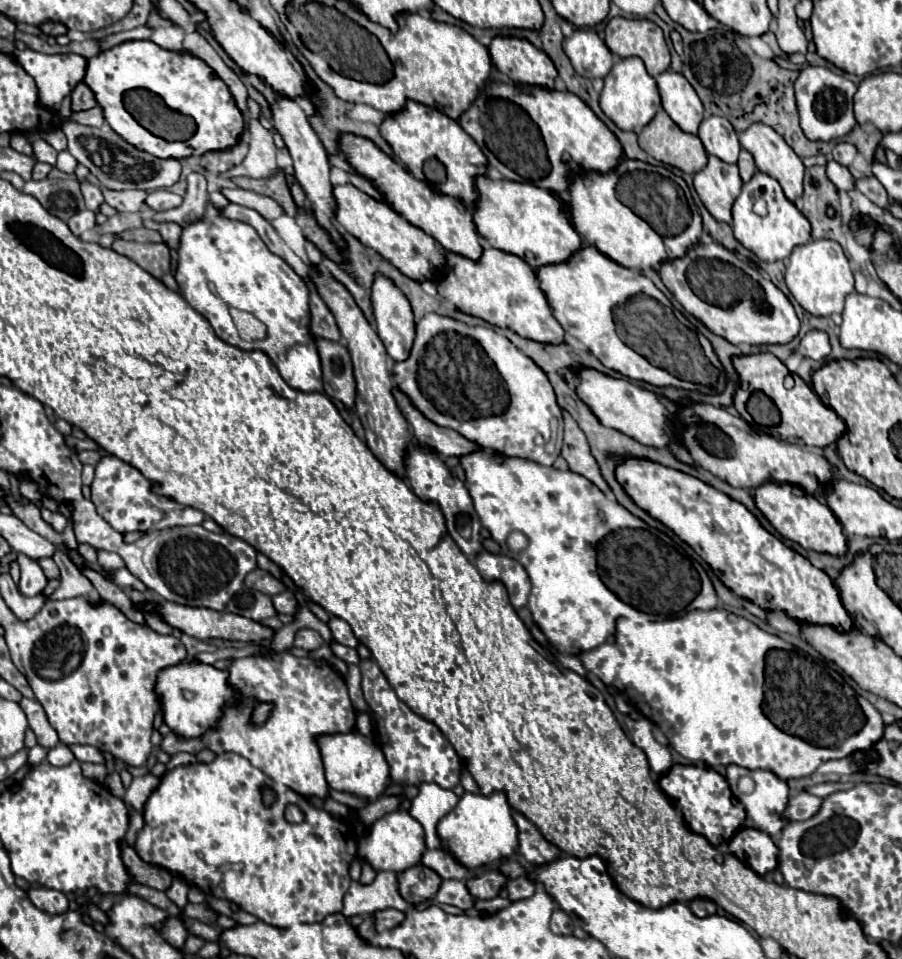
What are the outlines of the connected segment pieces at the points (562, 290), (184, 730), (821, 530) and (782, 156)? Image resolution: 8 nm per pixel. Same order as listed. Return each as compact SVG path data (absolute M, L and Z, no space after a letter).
M584 245L584 249L580 249L580 253L574 253L568 261L542 267L538 271L538 279L540 279L542 291L546 293L550 305L554 309L554 317L560 321L564 331L570 333L572 337L580 339L600 359L600 363L604 367L614 369L628 379L644 381L644 383L650 383L656 387L676 387L676 389L686 389L686 391L700 391L698 385L680 381L674 375L670 375L668 371L650 365L642 355L634 353L634 349L630 349L626 343L622 343L616 333L614 309L618 305L624 305L628 301L628 297L644 293L648 297L658 299L664 305L670 305L666 295L648 277L644 277L628 267L616 265L616 261L602 255L592 245Z
M184 661L184 665L176 665L172 669L164 669L160 673L160 681L156 691L162 697L162 711L166 725L182 737L200 737L208 727L216 725L222 707L232 703L232 689L226 685L226 671L218 671L210 665L202 665L196 661Z
M760 485L760 489L756 489L754 493L754 499L758 509L782 537L818 553L830 553L838 557L844 557L848 553L848 539L836 515L826 503L804 493L804 489L800 489L798 485Z
M752 123L746 131L738 133L738 141L740 145L750 151L754 155L754 161L756 161L756 167L758 171L762 173L768 173L770 177L774 177L782 189L784 189L784 195L794 201L796 197L802 195L802 177L804 177L804 163L802 159L792 151L792 147L784 141L782 135L778 135L772 127L764 125L764 123Z

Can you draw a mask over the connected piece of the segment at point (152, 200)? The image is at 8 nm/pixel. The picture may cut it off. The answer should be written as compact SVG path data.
M156 191L156 193L150 193L146 197L146 203L152 211L168 211L168 209L176 209L180 203L182 203L182 197L180 195L174 195L170 191Z

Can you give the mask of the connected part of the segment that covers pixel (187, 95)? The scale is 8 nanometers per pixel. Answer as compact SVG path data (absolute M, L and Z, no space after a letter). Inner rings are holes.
M126 41L108 51L100 51L96 57L88 59L84 81L94 91L96 101L102 105L108 125L128 143L156 157L184 159L190 155L200 157L208 151L224 151L236 145L244 133L242 111L236 107L236 101L224 81L220 81L220 77L216 77L208 65L188 53L164 51L152 41ZM130 89L152 91L160 95L168 107L174 107L174 111L190 115L196 121L194 137L182 143L172 143L152 135L124 109L122 99Z

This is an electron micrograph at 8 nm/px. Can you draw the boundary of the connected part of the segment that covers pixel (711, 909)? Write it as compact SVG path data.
M694 899L694 901L690 901L690 909L698 915L698 917L706 917L708 913L716 913L716 903L712 903L710 899Z

